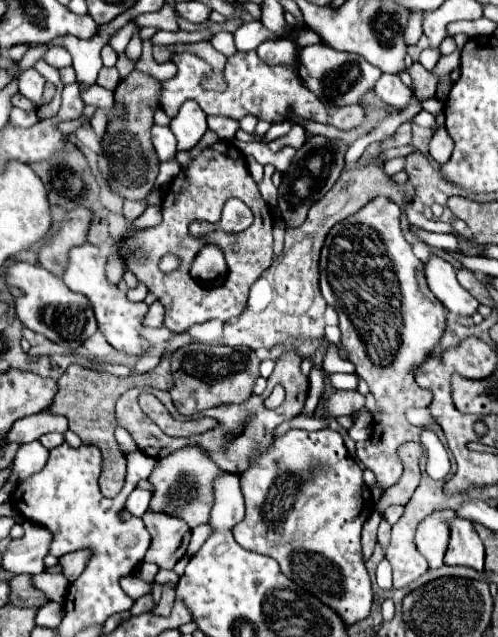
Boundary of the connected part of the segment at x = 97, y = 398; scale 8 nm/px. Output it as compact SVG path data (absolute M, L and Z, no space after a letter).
M165 351L161 357L161 363L143 375L131 375L131 377L115 377L109 373L101 373L101 371L91 371L91 369L83 369L79 365L71 365L57 381L57 393L55 399L51 403L51 407L47 407L51 413L63 415L69 421L69 429L73 433L77 433L81 437L81 441L85 445L95 445L99 447L101 455L103 455L103 473L99 477L99 485L101 485L101 493L105 497L115 497L125 481L125 457L113 437L113 431L117 427L117 419L115 419L115 401L117 397L121 397L129 387L161 387L165 391L169 391L173 387L173 379L171 379L171 351Z

